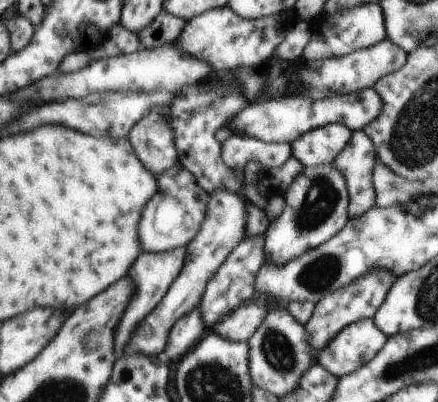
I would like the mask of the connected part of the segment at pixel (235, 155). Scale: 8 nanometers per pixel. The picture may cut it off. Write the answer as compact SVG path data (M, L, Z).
M232 136L222 143L221 157L229 169L244 169L250 160L258 160L265 169L281 167L291 157L290 143L265 142L251 137Z

